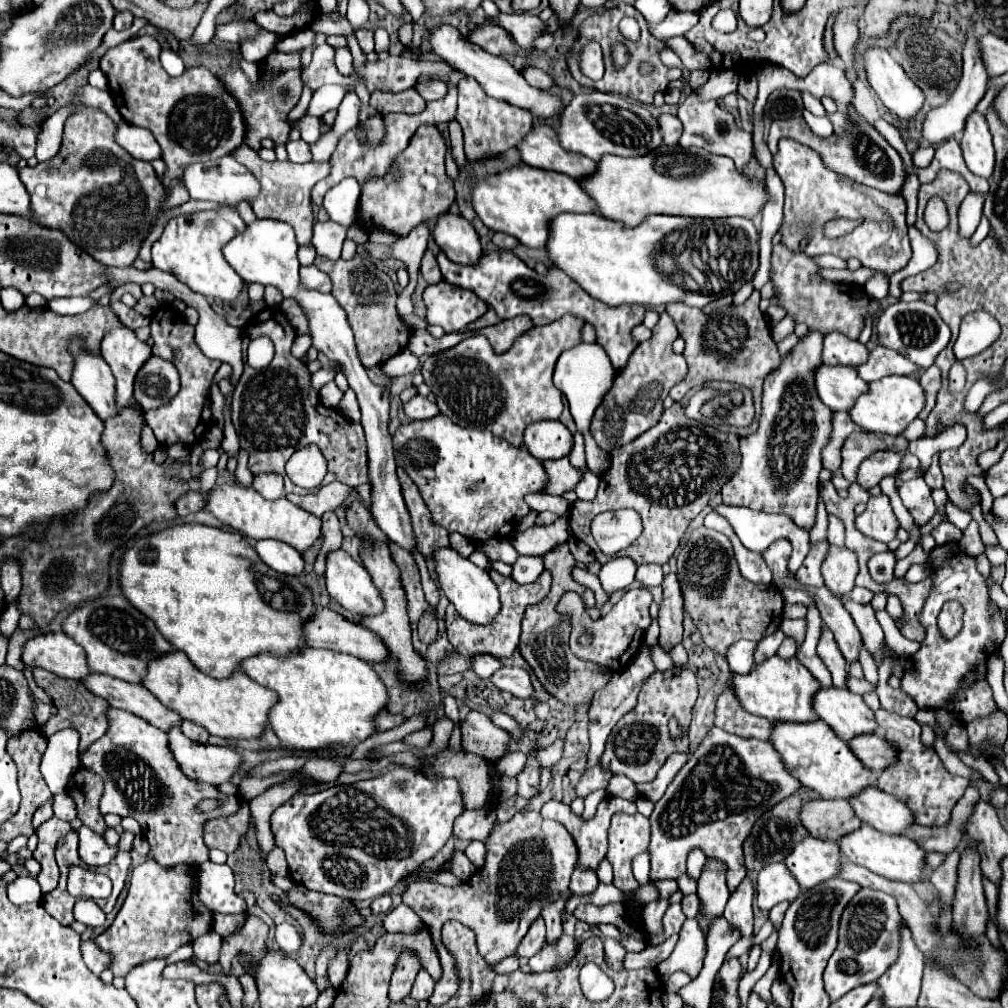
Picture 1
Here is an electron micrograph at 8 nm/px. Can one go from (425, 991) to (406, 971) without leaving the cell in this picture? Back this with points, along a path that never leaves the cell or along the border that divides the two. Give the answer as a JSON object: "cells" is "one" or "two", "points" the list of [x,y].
{"cells":"two","points":[[410,996],[412,985],[414,984],[416,975],[418,974],[418,971],[421,968]]}

